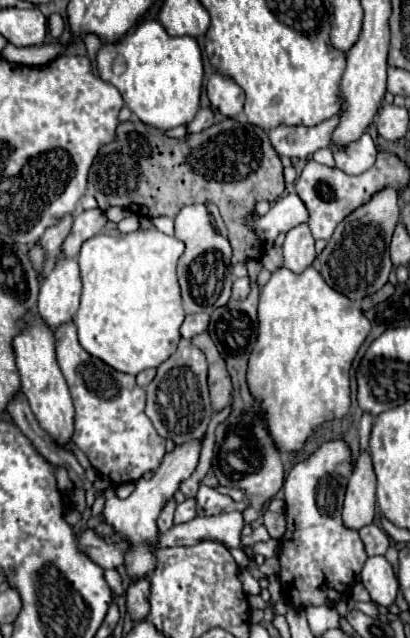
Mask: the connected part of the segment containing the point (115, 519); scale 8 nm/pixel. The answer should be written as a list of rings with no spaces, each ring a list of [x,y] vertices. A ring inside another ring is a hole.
[[[187,442],[181,446],[175,446],[173,452],[165,454],[161,466],[155,470],[151,480],[141,480],[135,482],[135,492],[127,498],[121,500],[117,498],[115,492],[107,490],[107,502],[105,502],[105,522],[111,524],[115,528],[115,532],[119,532],[123,538],[127,538],[131,542],[131,550],[125,554],[125,566],[131,578],[141,578],[147,576],[153,568],[155,568],[155,542],[157,542],[157,516],[165,504],[167,498],[171,498],[175,494],[175,490],[179,488],[181,480],[189,478],[199,462],[199,450],[201,450],[201,442]]]

